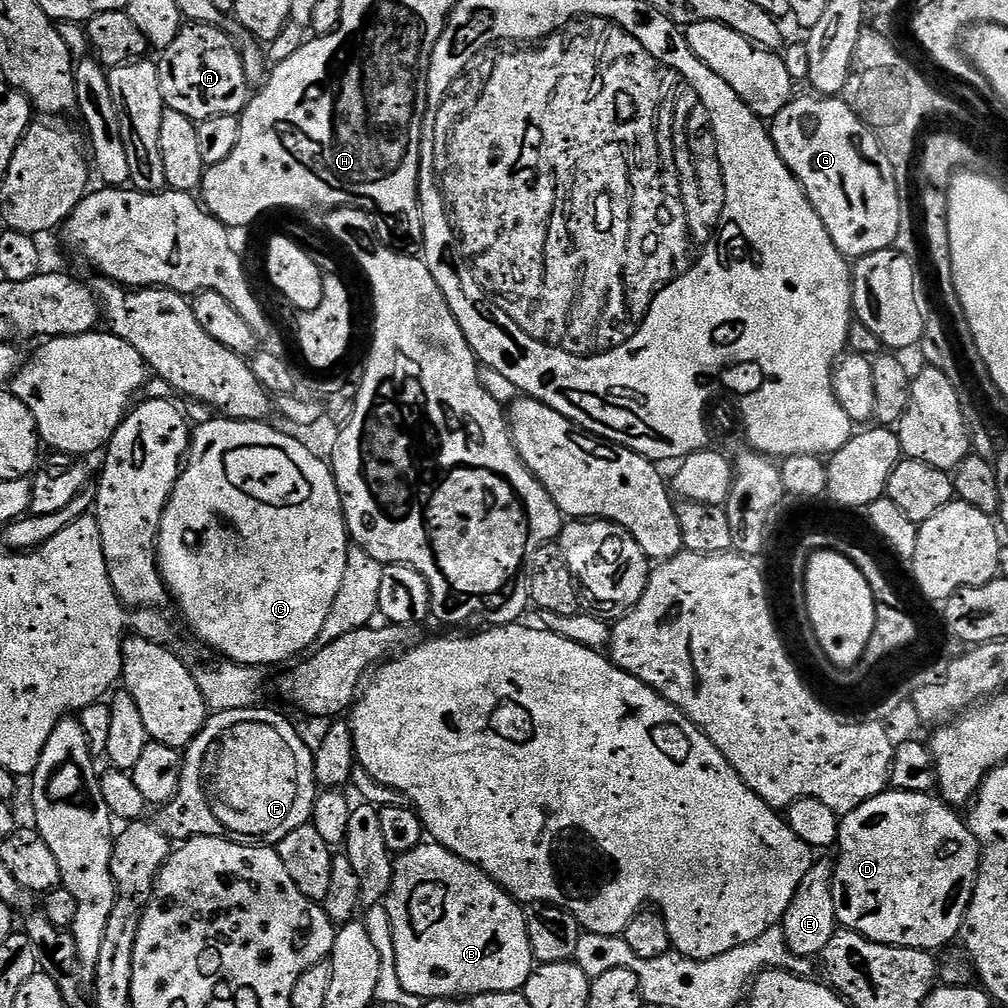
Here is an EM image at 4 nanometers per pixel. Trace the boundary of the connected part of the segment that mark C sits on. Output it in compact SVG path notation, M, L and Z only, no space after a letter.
M214 418L210 422L205 424L195 425L194 431L196 433L192 436L192 445L188 448L188 461L185 459L183 461L182 467L180 469L180 477L178 482L174 486L174 490L170 494L168 499L168 505L166 510L162 514L162 522L160 523L160 533L156 539L156 559L160 561L160 573L164 579L165 586L168 587L171 599L176 600L176 604L180 607L180 612L184 615L184 620L186 623L192 627L192 632L201 640L204 644L209 644L216 652L221 652L224 655L223 659L225 661L234 664L249 664L255 668L261 666L269 666L268 664L284 664L287 660L295 661L296 655L299 652L307 653L309 649L319 641L320 635L322 634L322 626L326 626L326 618L330 614L330 606L334 606L334 598L338 598L338 590L342 586L342 574L346 574L346 558L348 557L348 550L350 547L350 537L348 535L348 526L344 518L344 507L340 501L340 491L336 485L336 479L332 473L329 461L324 460L316 452L311 452L306 445L300 440L295 440L292 436L287 436L284 432L279 432L276 428L271 428L271 423L265 422L263 420L229 420L227 418Z

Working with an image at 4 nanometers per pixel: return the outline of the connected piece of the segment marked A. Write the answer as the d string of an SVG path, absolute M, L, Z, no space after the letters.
M193 24L181 28L178 38L159 53L160 85L165 109L186 114L197 122L215 116L239 116L250 99L250 85L242 70L240 48L223 27L215 24Z

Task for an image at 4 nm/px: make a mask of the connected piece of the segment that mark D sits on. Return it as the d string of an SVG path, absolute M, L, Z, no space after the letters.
M885 790L882 794L862 802L862 806L858 806L853 812L843 813L838 841L840 857L834 860L832 873L832 893L837 925L841 929L856 932L859 936L865 936L867 940L873 940L879 944L889 944L895 948L913 948L919 952L935 953L936 948L946 947L952 939L955 941L964 926L964 915L972 901L976 879L980 876L980 843L977 842L969 821L965 817L963 820L956 812L959 811L953 805L944 803L943 799L936 794Z

